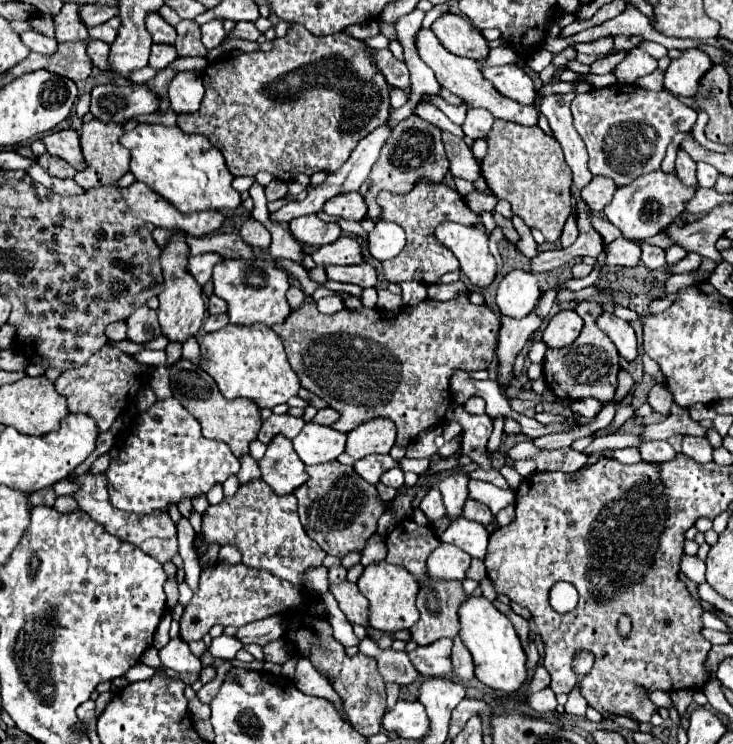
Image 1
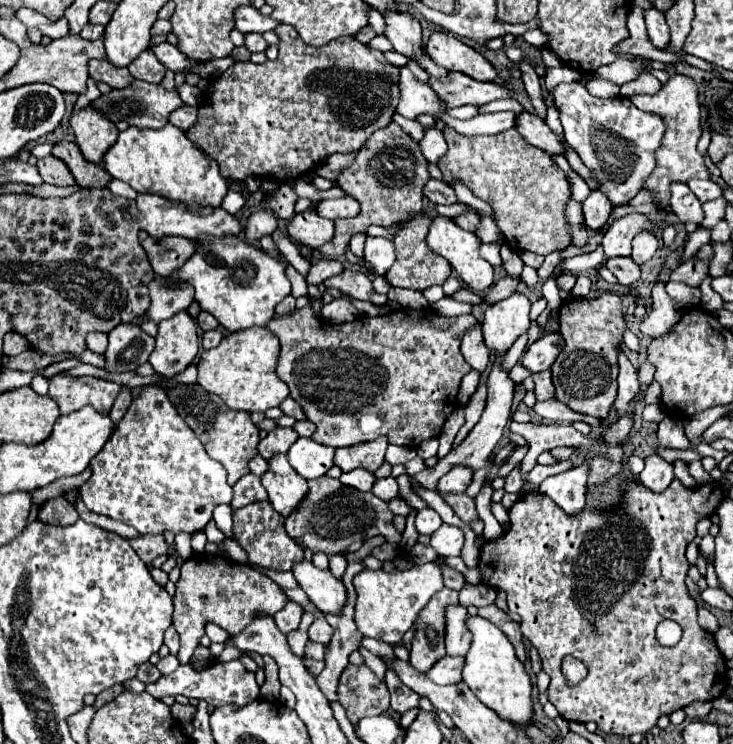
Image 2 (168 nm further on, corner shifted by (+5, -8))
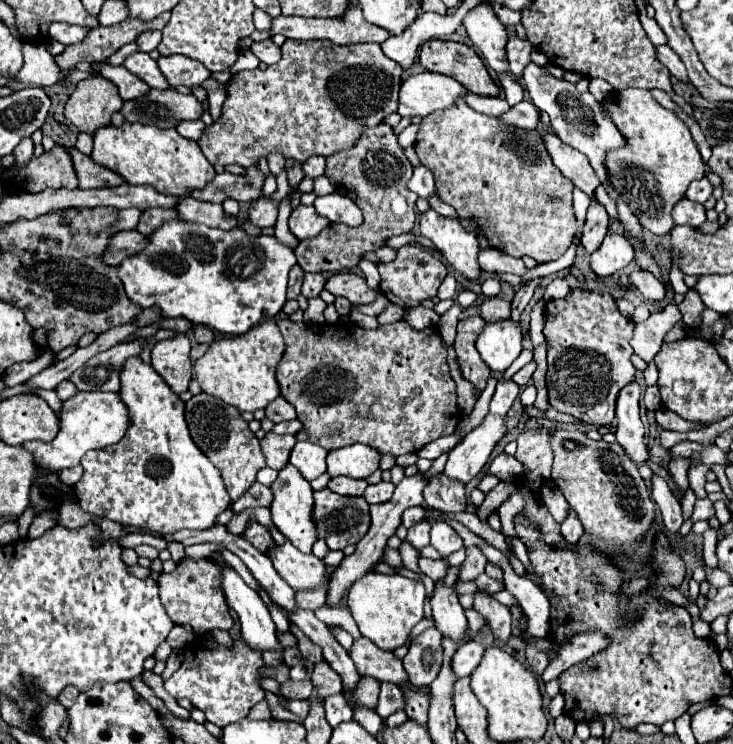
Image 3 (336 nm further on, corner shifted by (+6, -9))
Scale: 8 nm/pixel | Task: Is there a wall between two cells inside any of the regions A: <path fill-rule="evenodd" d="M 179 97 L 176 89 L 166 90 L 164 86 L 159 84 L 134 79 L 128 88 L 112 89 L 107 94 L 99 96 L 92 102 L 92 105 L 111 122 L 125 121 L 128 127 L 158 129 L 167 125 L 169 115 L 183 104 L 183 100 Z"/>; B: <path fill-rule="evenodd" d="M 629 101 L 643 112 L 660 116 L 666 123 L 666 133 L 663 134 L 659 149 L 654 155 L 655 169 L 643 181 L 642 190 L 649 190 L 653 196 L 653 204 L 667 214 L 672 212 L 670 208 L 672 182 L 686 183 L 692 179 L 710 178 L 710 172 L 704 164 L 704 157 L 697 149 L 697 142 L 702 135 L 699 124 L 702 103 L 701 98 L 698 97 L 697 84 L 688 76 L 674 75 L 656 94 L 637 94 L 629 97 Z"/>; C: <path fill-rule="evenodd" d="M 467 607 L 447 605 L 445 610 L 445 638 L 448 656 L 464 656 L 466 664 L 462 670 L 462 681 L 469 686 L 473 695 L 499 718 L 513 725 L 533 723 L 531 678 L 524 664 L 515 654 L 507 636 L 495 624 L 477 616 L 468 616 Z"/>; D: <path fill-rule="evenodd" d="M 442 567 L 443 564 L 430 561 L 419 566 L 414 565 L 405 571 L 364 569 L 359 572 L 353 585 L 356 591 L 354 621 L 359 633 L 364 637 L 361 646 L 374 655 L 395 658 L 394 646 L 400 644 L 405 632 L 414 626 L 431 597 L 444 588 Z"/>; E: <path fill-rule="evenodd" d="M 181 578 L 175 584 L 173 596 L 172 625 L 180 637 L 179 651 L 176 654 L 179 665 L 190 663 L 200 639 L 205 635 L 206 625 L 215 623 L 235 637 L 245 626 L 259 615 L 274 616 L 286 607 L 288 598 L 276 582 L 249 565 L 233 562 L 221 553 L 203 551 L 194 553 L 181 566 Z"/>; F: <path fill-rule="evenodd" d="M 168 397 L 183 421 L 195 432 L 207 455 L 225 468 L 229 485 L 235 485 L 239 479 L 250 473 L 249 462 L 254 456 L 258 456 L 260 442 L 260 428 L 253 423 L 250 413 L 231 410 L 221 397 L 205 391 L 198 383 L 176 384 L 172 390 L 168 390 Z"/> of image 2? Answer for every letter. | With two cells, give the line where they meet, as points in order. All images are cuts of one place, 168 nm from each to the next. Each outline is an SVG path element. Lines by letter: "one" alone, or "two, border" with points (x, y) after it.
A: one
B: one
C: two, border (468, 616), (465, 622), (471, 634), (471, 641), (466, 656)
D: two, border (363, 636), (367, 635), (381, 639), (393, 646)
E: one
F: one

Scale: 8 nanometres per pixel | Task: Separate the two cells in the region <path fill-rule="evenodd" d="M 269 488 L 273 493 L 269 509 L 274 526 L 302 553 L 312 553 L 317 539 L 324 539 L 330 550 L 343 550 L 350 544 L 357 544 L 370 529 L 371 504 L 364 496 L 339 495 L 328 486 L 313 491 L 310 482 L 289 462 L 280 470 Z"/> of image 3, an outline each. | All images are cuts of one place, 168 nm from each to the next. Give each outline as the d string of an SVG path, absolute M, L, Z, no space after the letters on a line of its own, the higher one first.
M288 462L286 466L280 470L277 479L274 483L269 485L273 493L272 504L270 504L270 512L272 514L272 521L280 533L295 545L302 553L312 553L314 542L318 537L316 534L313 519L311 519L311 512L314 508L314 499L312 487L310 482L302 477L300 471L295 469L291 463Z
M326 486L313 493L314 508L311 512L318 539L324 539L330 550L343 550L350 544L357 544L370 529L371 504L364 496L344 496L334 493Z

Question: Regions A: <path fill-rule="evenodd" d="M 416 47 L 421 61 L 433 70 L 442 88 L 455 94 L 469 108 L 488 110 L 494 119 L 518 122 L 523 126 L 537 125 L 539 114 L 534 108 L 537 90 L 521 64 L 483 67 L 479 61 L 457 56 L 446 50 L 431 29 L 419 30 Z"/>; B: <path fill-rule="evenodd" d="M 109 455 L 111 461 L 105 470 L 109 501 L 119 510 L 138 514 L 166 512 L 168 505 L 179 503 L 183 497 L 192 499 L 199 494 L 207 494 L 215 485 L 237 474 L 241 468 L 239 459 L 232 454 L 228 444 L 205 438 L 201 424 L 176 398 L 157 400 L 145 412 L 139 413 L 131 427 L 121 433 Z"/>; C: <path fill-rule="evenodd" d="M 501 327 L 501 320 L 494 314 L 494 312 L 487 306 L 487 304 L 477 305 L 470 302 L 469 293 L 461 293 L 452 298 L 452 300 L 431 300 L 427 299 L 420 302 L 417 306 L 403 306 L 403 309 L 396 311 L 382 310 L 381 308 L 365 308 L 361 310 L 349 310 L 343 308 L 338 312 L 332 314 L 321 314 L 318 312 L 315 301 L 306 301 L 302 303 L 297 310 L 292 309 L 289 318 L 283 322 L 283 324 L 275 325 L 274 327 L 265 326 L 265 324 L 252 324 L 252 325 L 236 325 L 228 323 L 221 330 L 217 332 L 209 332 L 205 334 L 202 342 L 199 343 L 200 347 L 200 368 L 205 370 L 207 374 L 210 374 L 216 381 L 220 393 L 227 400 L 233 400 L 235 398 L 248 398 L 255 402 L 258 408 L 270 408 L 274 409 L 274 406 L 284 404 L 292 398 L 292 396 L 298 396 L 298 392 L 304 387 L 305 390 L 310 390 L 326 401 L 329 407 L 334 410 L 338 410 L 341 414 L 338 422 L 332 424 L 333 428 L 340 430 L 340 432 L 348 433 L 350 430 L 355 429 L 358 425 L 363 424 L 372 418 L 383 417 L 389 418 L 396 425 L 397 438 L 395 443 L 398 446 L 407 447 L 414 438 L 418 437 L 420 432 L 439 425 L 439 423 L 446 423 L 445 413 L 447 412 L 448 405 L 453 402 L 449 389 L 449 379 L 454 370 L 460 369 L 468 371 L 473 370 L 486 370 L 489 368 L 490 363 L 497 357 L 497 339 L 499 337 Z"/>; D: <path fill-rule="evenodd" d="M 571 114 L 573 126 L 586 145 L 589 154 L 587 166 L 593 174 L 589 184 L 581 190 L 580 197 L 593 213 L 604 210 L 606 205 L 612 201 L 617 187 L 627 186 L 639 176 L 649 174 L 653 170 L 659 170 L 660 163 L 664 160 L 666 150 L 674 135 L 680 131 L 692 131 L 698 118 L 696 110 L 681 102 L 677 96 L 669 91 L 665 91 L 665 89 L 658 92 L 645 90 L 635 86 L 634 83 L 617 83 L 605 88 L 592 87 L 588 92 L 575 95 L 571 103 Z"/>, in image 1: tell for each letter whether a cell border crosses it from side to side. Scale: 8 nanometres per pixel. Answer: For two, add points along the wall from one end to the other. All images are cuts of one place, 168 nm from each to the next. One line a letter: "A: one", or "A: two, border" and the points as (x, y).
A: two, border (482, 66), (480, 72), (505, 97), (509, 97), (520, 104), (533, 105)
B: one
C: two, border (272, 327), (271, 329), (282, 342), (287, 361), (303, 386)
D: two, border (593, 175), (600, 174), (610, 178), (616, 187)

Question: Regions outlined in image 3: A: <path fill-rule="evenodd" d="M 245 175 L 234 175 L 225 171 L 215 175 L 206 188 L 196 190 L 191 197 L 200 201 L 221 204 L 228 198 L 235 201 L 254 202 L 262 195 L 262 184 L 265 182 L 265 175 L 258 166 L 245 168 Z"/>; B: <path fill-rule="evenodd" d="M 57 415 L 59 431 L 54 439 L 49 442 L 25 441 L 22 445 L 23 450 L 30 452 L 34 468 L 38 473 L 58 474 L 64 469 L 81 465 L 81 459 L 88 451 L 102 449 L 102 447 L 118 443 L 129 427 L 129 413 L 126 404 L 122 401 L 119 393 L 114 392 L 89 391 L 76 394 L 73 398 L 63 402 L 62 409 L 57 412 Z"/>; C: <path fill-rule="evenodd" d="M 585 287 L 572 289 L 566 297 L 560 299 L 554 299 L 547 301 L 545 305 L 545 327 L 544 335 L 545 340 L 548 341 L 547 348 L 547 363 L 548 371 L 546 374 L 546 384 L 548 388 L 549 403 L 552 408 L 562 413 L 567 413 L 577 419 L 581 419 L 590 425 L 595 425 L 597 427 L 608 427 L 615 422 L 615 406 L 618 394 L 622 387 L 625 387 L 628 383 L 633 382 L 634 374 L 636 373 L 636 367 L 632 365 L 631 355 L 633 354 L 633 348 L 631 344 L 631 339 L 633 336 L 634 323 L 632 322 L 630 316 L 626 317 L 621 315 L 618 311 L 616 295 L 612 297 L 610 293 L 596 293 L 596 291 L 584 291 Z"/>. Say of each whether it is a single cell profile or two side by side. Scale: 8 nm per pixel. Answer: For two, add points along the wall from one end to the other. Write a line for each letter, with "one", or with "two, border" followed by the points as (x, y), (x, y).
A: one
B: one
C: one

